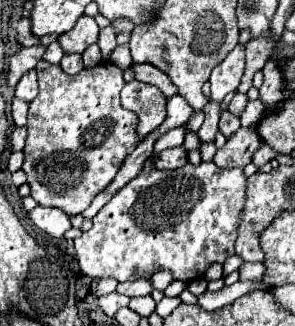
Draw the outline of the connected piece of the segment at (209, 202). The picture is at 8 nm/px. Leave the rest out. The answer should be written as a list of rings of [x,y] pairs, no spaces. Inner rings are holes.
[[[187,162],[177,170],[141,172],[97,212],[91,230],[75,238],[79,270],[91,278],[115,278],[117,282],[149,278],[157,270],[171,270],[175,280],[183,282],[203,278],[213,262],[223,264],[235,254],[233,244],[245,208],[245,186],[243,168],[221,170],[213,162],[201,162],[197,166]]]

